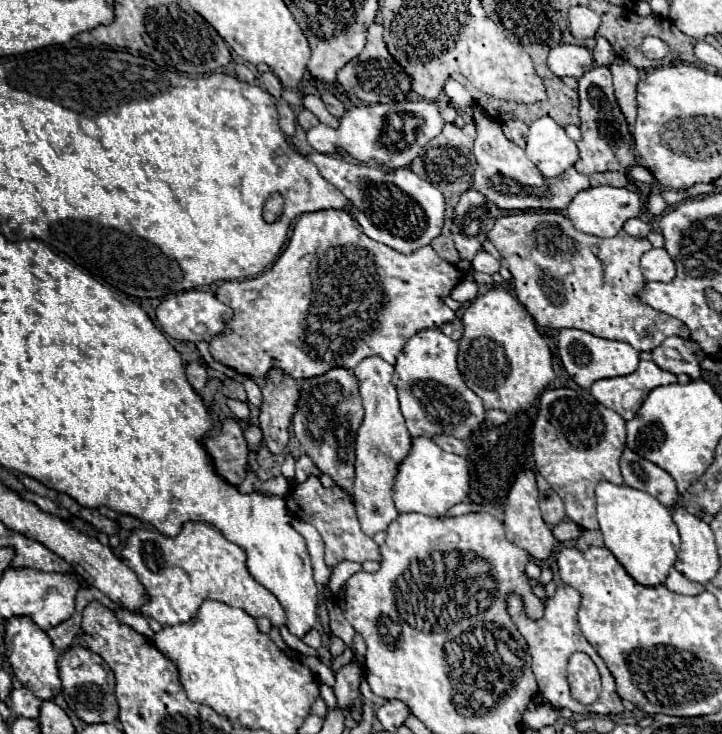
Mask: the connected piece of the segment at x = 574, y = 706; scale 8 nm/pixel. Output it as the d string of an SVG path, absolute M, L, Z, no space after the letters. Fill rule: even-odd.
M560 584L556 588L556 594L552 598L546 600L546 616L538 618L538 620L532 620L524 606L522 606L522 598L518 594L508 594L506 596L506 610L512 618L512 622L516 624L518 632L524 636L524 640L528 642L528 648L530 648L530 654L532 654L532 670L534 670L534 676L536 676L536 682L538 682L538 688L540 688L540 694L554 706L554 708L568 708L576 714L618 714L624 710L622 702L620 702L620 696L616 694L616 684L614 684L614 678L606 666L606 662L598 656L598 652L588 644L588 640L582 636L580 628L578 628L578 622L576 622L576 612L578 612L578 606L580 606L580 592L568 584ZM568 650L582 650L586 652L594 664L598 666L600 670L600 676L602 676L602 694L600 698L594 702L594 704L580 704L572 698L570 690L568 690L568 680L566 680L566 662L568 662Z

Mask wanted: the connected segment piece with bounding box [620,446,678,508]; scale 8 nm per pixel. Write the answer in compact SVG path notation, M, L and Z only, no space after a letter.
M628 446L624 448L620 458L620 470L624 476L624 484L652 494L668 508L676 504L678 492L674 478L654 462L648 462L646 458L630 450Z

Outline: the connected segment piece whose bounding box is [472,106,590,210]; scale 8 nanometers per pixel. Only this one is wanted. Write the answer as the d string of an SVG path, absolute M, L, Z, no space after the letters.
M480 106L472 108L474 126L476 126L476 142L474 142L474 156L476 164L473 172L473 188L484 198L488 198L500 210L566 210L572 198L580 192L590 188L590 182L584 174L580 174L574 166L568 168L562 176L546 178L542 172L526 158L524 150L510 142L500 124L494 122Z

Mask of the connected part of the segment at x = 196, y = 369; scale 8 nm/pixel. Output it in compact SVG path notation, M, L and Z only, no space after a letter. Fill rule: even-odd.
M188 364L186 366L186 378L196 392L202 392L202 388L206 384L206 368L202 368L198 364Z

